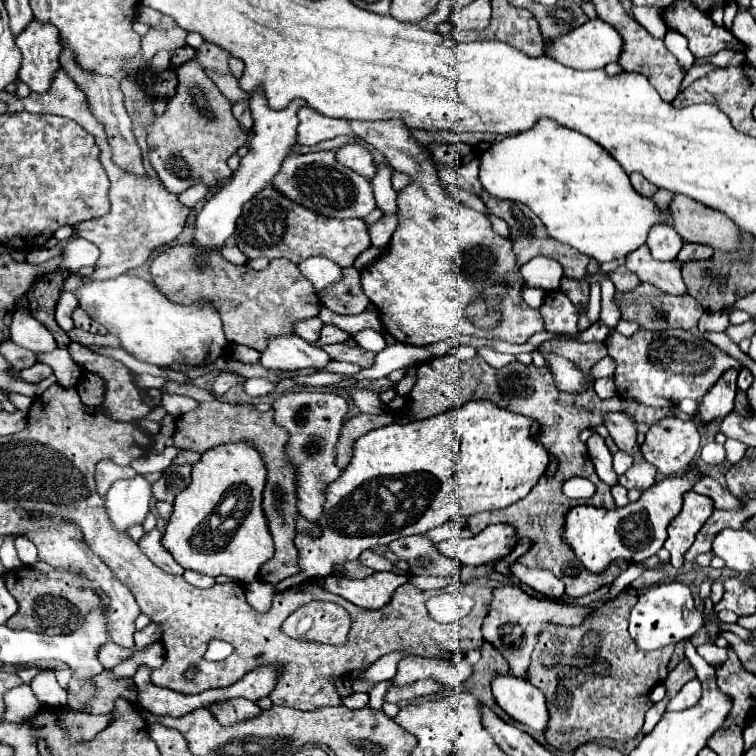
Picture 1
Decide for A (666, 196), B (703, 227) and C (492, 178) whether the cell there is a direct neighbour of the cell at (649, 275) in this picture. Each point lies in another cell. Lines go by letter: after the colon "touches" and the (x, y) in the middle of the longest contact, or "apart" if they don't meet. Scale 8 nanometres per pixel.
A: apart
B: apart
C: touches (635, 249)

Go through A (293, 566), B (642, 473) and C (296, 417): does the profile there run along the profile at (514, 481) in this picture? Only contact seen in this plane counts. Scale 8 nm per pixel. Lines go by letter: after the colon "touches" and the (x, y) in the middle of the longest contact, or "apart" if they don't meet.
A: touches (299, 562)
B: apart
C: touches (325, 498)

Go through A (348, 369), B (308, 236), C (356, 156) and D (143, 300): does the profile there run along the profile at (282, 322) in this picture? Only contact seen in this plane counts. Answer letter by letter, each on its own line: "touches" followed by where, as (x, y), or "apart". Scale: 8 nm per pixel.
A: apart
B: touches (286, 259)
C: apart
D: touches (191, 305)

